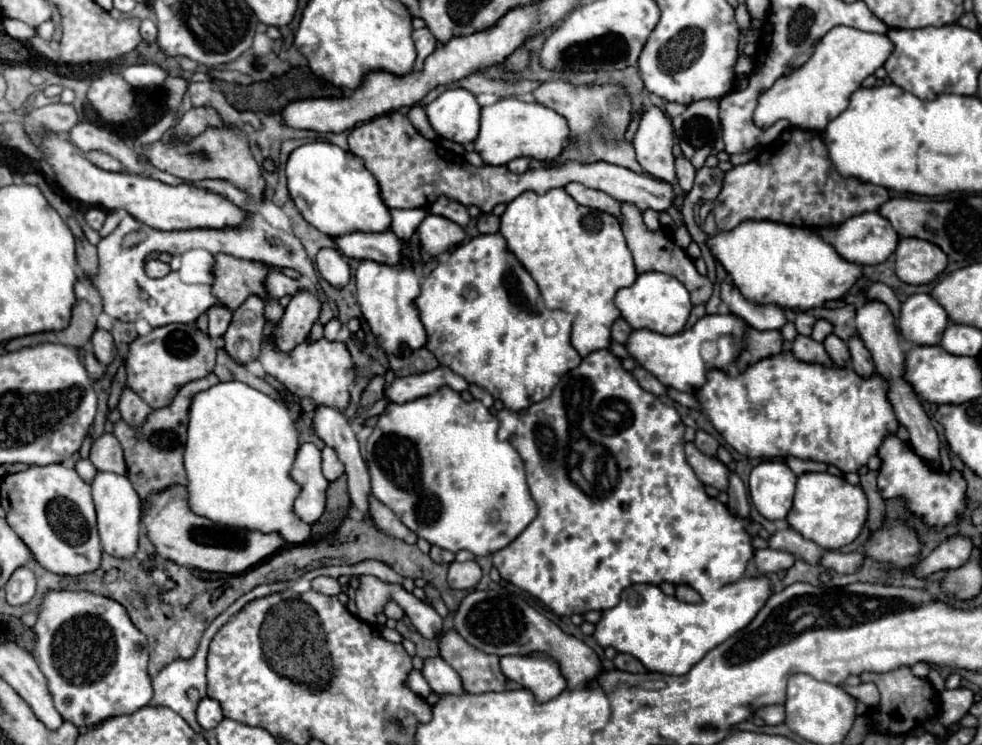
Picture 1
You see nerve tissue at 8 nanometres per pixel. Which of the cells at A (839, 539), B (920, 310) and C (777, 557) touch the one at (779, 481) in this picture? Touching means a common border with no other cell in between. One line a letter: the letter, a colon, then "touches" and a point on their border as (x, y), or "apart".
A: touches (793, 498)
B: apart
C: apart

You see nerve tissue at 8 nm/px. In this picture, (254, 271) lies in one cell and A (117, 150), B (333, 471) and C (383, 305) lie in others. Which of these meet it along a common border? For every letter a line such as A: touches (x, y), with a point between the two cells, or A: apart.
A: apart
B: apart
C: apart

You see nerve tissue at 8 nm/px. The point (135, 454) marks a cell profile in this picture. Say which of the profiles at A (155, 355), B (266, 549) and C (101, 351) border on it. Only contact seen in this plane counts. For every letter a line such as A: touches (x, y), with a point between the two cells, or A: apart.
A: touches (181, 388)
B: touches (164, 488)
C: apart

